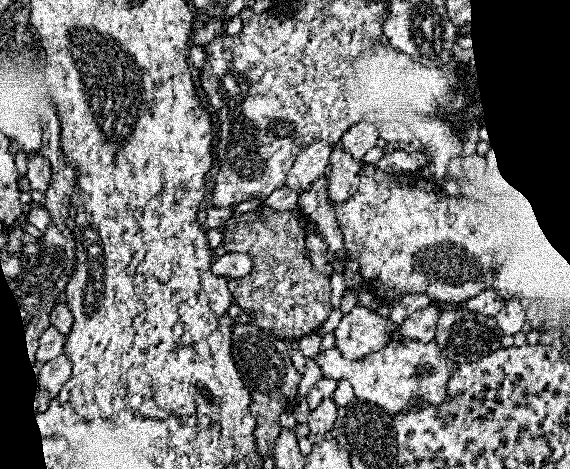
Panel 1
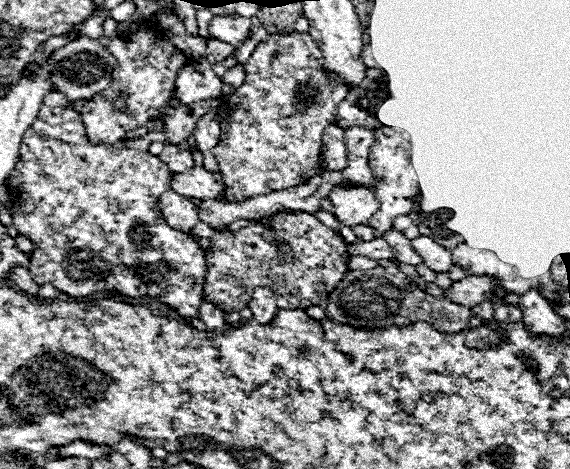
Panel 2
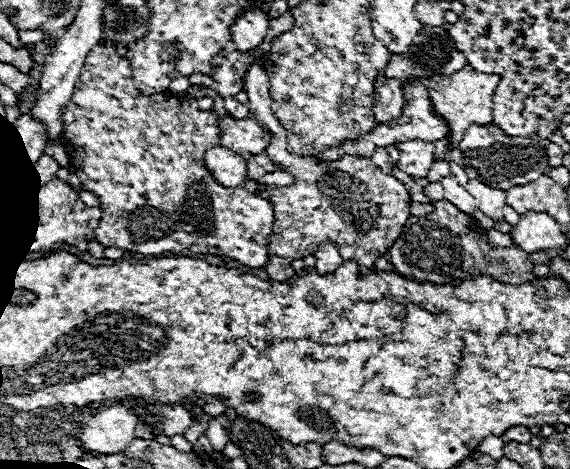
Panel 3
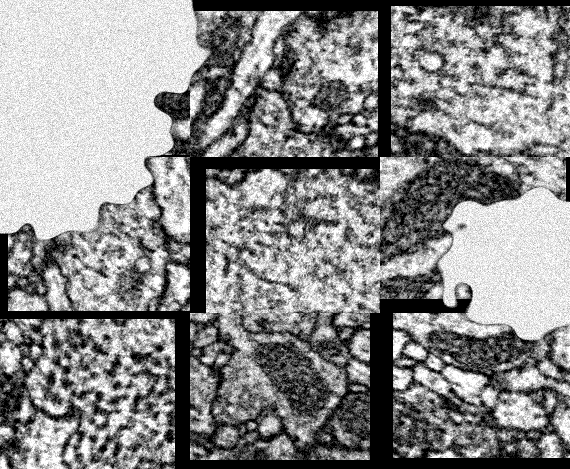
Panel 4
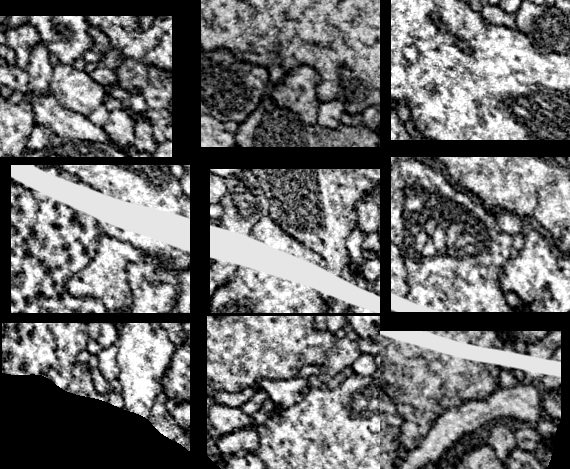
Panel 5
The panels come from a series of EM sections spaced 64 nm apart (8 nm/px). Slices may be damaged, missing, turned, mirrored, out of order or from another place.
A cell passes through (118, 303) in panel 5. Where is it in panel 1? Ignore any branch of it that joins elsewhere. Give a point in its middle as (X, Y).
(390, 378)

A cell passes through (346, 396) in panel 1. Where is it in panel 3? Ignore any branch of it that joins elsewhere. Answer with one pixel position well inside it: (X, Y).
(459, 174)

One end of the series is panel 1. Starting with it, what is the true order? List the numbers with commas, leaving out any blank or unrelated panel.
1, 2, 3, 4, 5

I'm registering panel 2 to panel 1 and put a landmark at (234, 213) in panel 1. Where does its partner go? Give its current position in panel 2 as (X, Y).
(206, 290)

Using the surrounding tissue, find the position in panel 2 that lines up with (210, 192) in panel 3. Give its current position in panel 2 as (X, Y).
(152, 235)

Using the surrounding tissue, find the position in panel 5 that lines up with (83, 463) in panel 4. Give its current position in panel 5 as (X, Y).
(84, 234)

